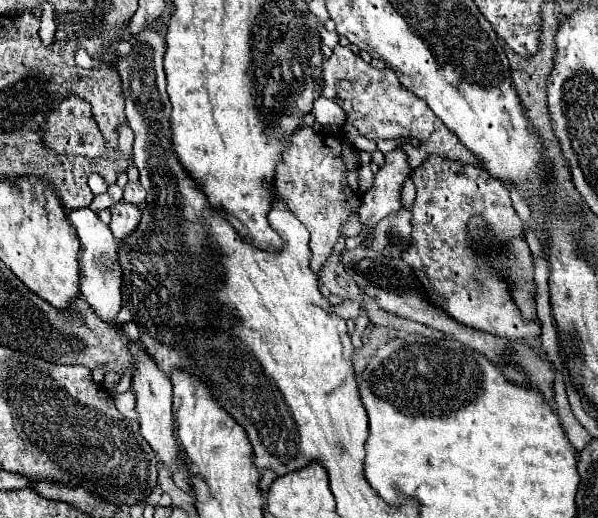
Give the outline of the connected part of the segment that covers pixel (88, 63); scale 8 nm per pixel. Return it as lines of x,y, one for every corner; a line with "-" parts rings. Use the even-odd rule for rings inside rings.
79,47
79,49
75,51
75,63
77,63
79,67
83,67
83,69
99,69
99,65
101,65
101,63
97,63
83,47

